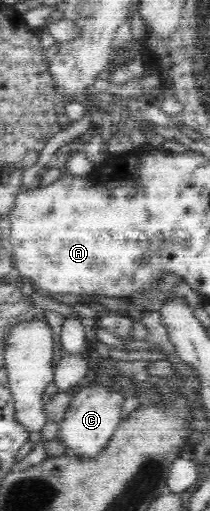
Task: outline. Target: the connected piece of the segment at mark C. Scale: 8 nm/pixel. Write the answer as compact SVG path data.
M91 383L84 388L76 388L73 391L69 409L64 418L59 422L60 430L58 442L66 448L67 455L74 457L98 457L107 449L107 444L112 440L120 420L120 408L126 399L126 393L120 390L108 390L106 386Z

